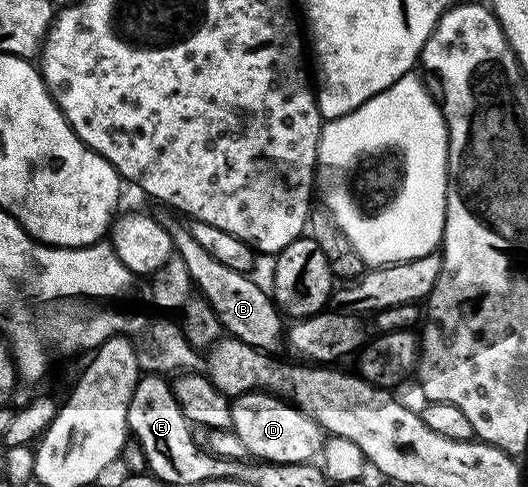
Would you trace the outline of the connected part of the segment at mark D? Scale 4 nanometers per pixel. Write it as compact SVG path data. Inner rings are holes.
M262 389L246 391L231 399L231 426L237 438L243 442L254 458L269 463L309 463L323 454L325 432L313 417L286 399Z

